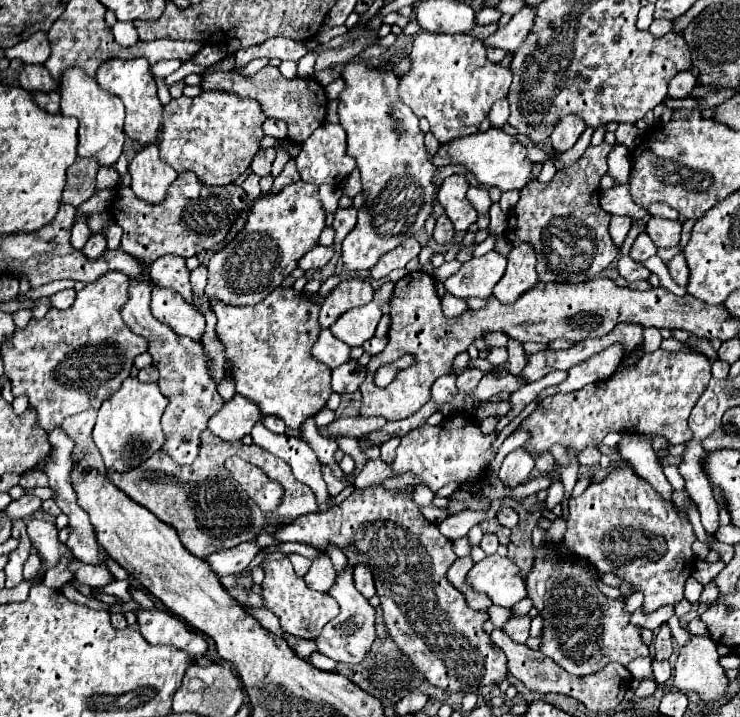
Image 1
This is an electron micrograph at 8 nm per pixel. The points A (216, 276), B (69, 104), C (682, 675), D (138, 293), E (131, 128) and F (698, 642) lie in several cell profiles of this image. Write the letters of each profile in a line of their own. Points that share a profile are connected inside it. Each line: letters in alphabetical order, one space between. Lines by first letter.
A
B
C F
D
E

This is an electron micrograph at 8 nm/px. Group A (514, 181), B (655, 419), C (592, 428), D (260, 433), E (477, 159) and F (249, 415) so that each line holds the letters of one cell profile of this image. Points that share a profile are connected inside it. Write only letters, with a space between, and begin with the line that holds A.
A E
B C
D
F

